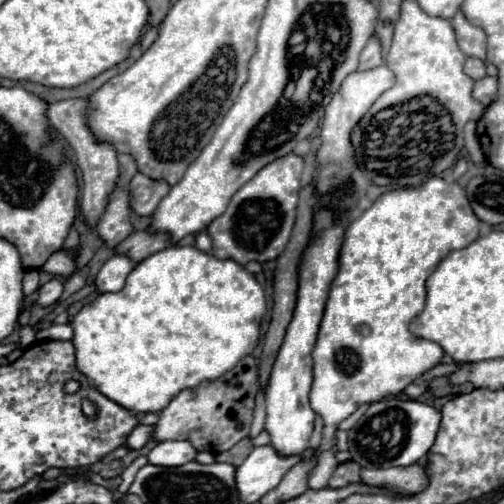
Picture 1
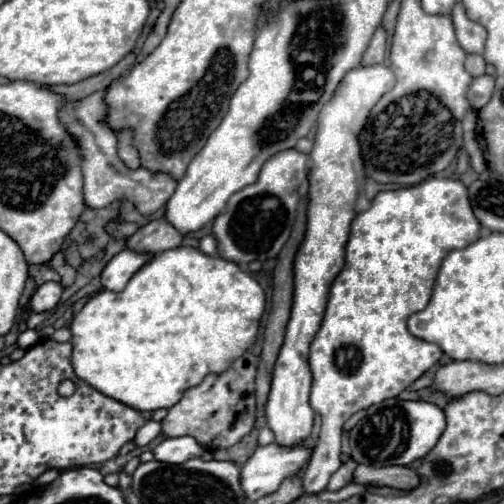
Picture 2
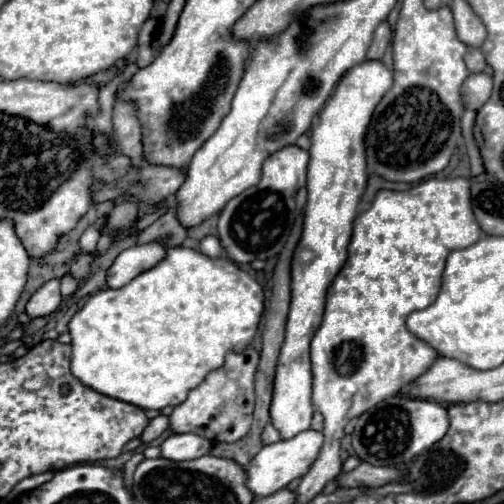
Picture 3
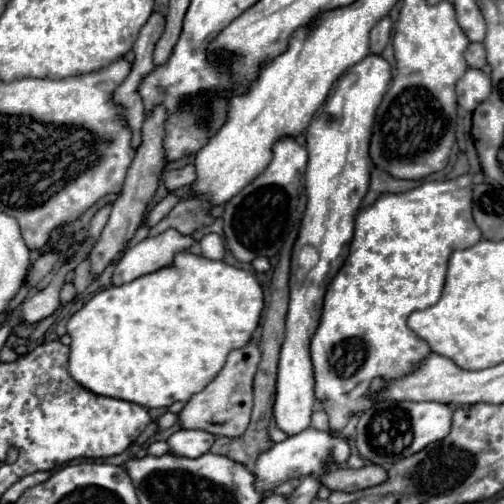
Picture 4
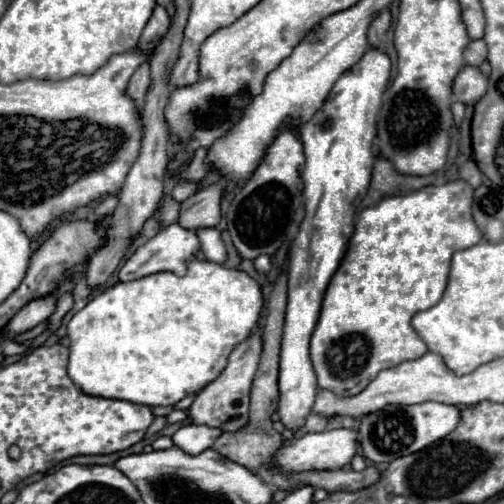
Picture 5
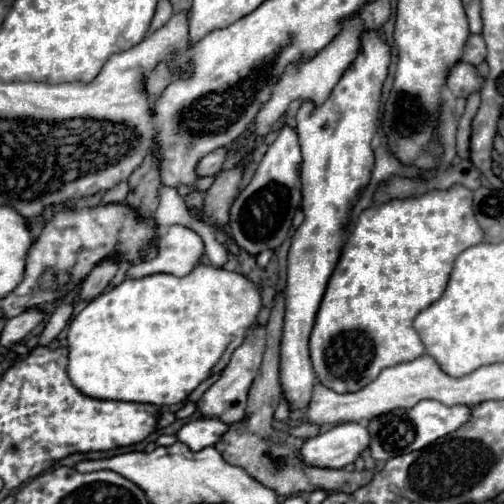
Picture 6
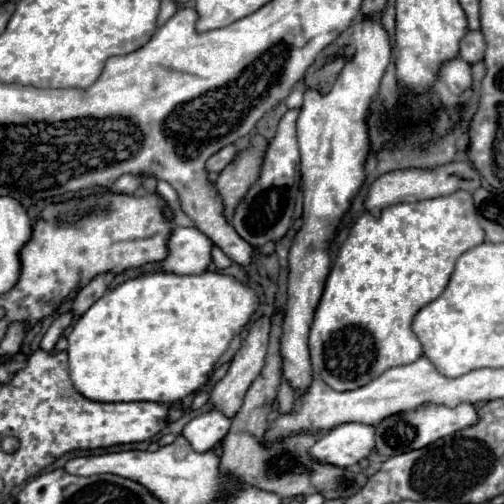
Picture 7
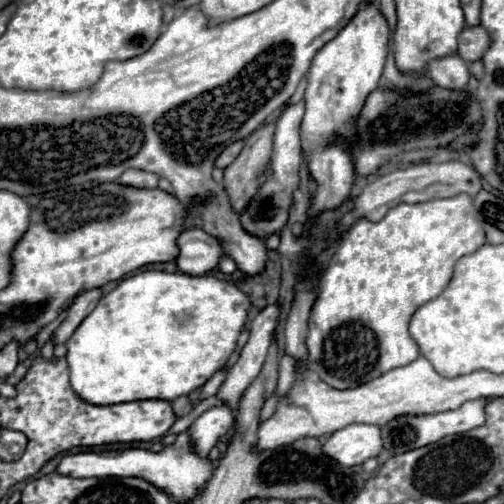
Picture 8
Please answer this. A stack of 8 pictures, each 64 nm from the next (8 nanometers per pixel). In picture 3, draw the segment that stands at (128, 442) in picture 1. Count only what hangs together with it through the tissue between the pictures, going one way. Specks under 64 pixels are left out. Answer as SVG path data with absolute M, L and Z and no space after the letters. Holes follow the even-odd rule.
M156 416L154 420L148 422L148 426L144 428L144 432L140 434L140 440L142 440L144 444L150 444L150 442L156 440L166 428L168 428L168 418L166 418L166 416Z

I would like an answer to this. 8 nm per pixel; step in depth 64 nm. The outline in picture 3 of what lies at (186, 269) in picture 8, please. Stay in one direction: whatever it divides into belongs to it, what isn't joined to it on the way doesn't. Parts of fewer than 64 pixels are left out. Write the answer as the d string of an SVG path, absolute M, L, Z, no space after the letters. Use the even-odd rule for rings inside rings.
M152 244L152 248L136 248L136 246L126 248L108 268L106 282L110 288L122 288L140 272L152 268L152 264L158 264L162 258L164 248L156 248L156 244Z

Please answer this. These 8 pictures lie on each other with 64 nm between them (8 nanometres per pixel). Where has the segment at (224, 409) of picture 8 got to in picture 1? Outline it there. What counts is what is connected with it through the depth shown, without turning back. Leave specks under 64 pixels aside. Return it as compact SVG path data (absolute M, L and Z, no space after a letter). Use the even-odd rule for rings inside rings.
M166 440L158 442L148 452L148 464L152 466L164 466L164 468L176 468L196 458L196 450L186 440Z

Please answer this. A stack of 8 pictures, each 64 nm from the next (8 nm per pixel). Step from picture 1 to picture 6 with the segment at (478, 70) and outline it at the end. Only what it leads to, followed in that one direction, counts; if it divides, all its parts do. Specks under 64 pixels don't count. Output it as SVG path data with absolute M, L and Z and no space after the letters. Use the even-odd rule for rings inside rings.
M472 34L464 46L464 56L462 56L462 62L468 62L472 66L478 66L480 62L484 62L486 58L486 44L482 40L482 36L476 36Z

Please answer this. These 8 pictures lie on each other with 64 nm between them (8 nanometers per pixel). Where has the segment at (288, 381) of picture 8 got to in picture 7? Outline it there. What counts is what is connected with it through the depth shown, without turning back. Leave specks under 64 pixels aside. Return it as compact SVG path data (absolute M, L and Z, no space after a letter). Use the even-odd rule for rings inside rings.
M282 380L278 390L278 414L290 412L292 406L294 406L294 390L288 386L286 380Z

